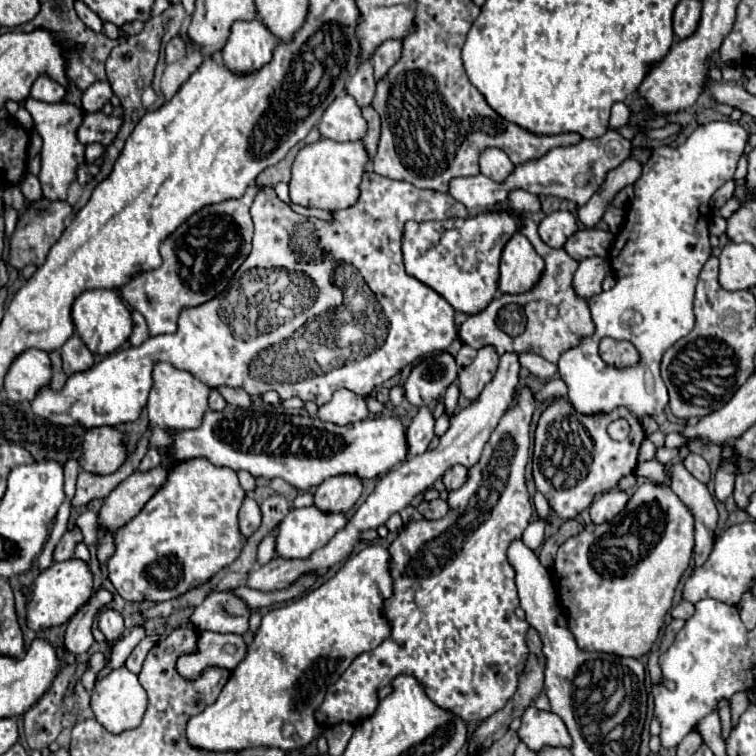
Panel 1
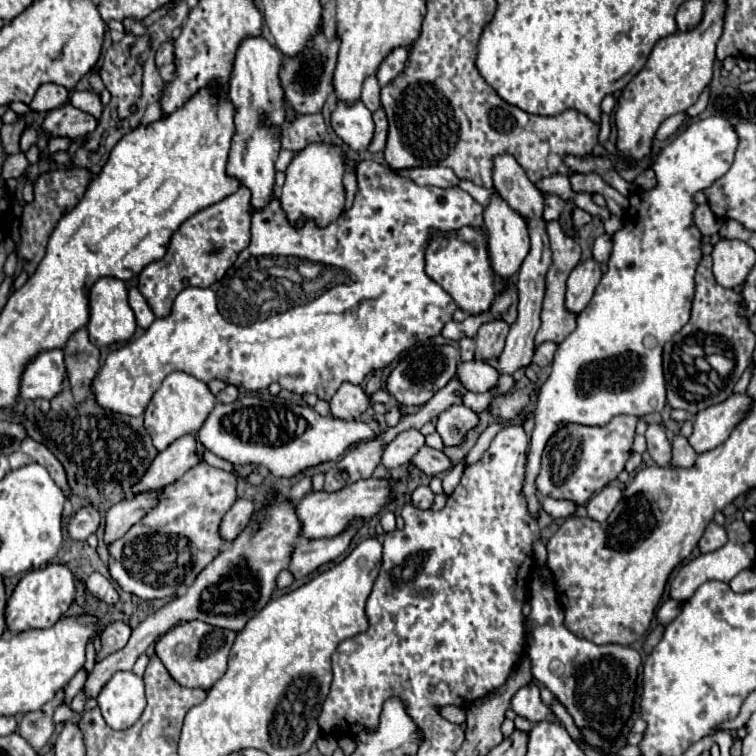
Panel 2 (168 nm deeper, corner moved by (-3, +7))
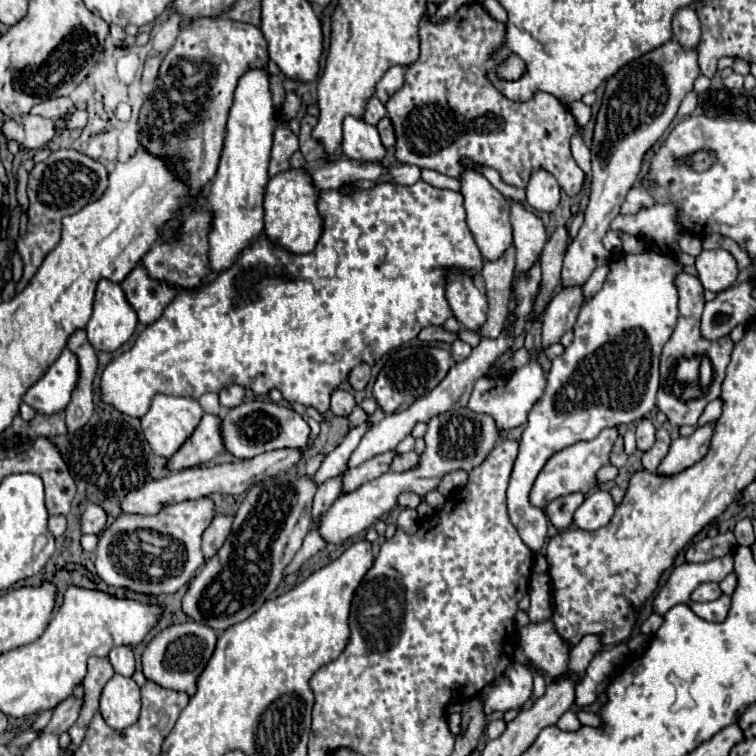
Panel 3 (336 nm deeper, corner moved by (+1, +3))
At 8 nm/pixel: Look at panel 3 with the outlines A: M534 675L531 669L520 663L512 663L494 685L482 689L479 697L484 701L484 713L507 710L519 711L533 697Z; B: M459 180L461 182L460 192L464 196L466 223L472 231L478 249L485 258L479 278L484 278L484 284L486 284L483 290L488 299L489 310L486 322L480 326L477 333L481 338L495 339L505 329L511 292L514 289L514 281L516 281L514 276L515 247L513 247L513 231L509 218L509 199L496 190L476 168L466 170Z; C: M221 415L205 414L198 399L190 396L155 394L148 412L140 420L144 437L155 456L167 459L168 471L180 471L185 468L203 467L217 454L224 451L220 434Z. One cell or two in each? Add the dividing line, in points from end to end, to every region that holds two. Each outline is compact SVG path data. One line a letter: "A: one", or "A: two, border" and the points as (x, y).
A: one
B: two, border (512, 247), (498, 259), (485, 261)
C: two, border (204, 413), (191, 434), (167, 459)

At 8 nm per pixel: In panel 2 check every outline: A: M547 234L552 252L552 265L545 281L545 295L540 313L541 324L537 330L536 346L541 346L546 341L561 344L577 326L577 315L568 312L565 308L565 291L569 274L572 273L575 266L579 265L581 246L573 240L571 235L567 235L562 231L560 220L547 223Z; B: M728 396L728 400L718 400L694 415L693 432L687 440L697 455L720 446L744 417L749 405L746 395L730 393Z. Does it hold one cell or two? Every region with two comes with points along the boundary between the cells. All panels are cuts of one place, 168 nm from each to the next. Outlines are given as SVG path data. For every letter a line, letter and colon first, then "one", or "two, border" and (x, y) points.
A: one
B: one

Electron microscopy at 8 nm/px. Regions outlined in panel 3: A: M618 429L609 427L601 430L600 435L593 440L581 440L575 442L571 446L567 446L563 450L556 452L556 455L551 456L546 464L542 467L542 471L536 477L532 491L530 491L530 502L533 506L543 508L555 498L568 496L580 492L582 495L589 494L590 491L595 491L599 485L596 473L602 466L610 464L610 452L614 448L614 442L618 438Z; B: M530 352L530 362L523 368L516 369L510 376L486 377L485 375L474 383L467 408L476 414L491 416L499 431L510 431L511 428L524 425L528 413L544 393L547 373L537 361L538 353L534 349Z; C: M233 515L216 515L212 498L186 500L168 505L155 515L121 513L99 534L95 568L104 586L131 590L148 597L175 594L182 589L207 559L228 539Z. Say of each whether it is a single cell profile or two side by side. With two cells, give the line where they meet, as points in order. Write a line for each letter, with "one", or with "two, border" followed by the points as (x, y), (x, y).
A: one
B: one
C: two, border (216, 515), (201, 534), (201, 549), (206, 559)

